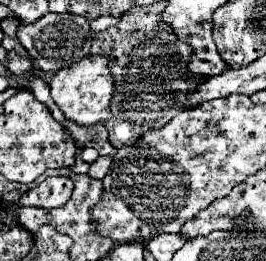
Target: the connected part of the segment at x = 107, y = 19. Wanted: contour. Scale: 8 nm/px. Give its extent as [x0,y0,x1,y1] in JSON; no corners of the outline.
[90,16,118,32]

